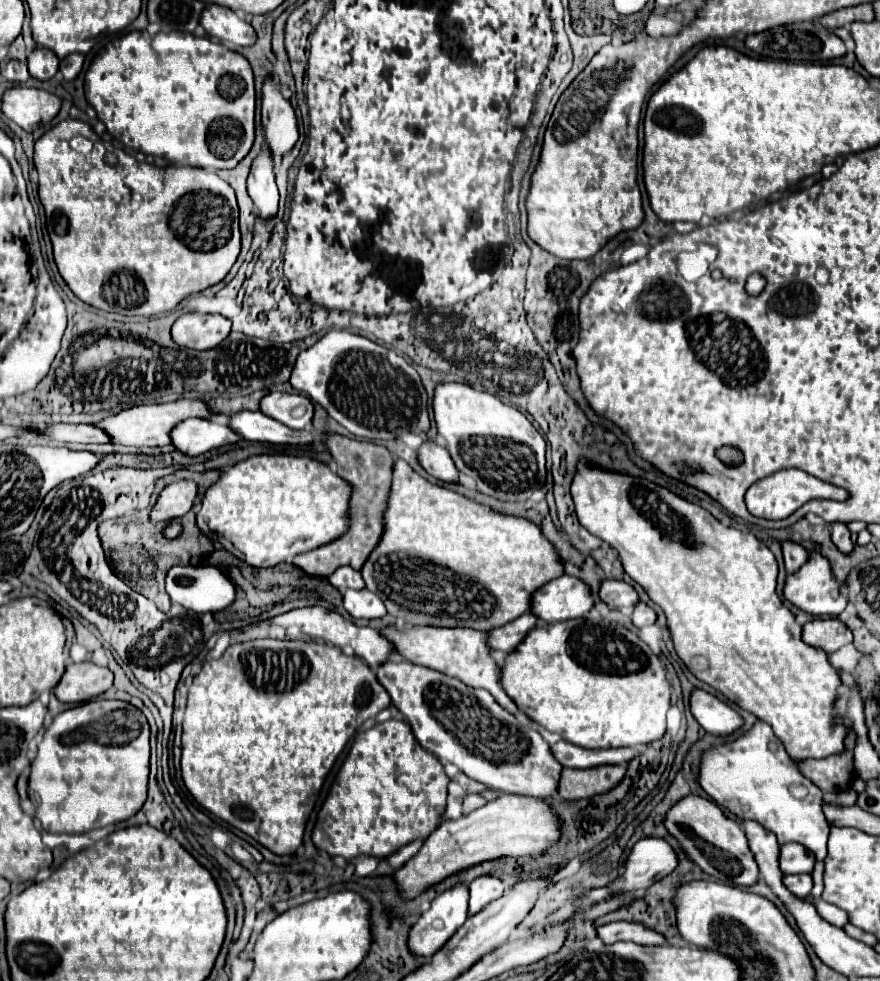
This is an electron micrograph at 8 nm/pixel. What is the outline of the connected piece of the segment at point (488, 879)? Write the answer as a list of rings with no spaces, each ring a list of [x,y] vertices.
[[[483,874],[477,876],[471,886],[469,886],[469,914],[479,912],[483,906],[487,906],[491,900],[499,898],[505,894],[505,884],[493,876],[493,874]]]

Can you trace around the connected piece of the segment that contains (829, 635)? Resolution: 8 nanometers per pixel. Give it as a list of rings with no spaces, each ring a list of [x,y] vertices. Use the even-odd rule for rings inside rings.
[[[811,620],[803,626],[803,642],[821,648],[825,652],[835,652],[841,646],[849,644],[853,640],[853,634],[841,620]]]

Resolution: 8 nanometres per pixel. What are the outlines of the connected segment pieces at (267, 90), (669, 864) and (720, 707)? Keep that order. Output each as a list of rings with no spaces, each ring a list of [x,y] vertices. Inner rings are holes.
[[[267,80],[263,86],[261,126],[265,130],[265,144],[269,152],[273,152],[273,160],[281,160],[293,150],[299,138],[295,110],[271,80]]]
[[[639,840],[627,856],[623,872],[611,882],[611,892],[645,892],[653,882],[673,872],[675,866],[677,856],[665,840]]]
[[[693,690],[689,698],[691,714],[695,720],[709,732],[709,734],[731,734],[735,732],[741,724],[743,718],[729,708],[725,702],[721,702],[717,696],[705,692],[705,690]]]

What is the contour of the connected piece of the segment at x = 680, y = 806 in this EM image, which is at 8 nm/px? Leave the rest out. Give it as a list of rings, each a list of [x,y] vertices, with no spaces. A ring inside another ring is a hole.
[[[697,794],[681,798],[665,814],[665,828],[681,844],[681,850],[687,854],[687,858],[719,882],[731,882],[737,886],[753,886],[757,882],[759,868],[747,846],[743,828],[733,818],[725,816],[725,812],[709,798]]]

